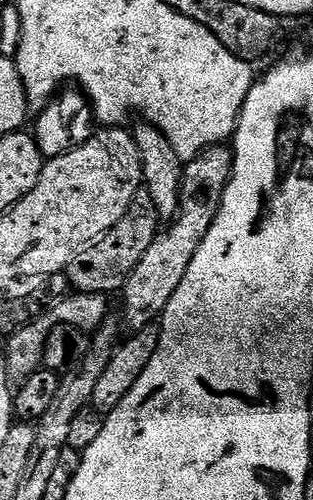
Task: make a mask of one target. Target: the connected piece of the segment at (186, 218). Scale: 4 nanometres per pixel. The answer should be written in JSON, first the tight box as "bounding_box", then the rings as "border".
{"bounding_box":[121,144,234,332],"border":[[[219,144],[203,151],[197,159],[190,160],[184,166],[179,211],[165,229],[160,230],[153,245],[149,245],[145,257],[137,261],[137,269],[133,269],[121,292],[121,319],[126,326],[127,323],[131,326],[132,332],[152,326],[162,316],[173,293],[177,293],[177,285],[185,281],[185,273],[189,273],[189,265],[193,257],[197,257],[197,249],[201,249],[201,241],[205,241],[209,229],[213,229],[213,221],[221,209],[225,189],[231,180],[233,159],[234,152],[228,146]]]}

